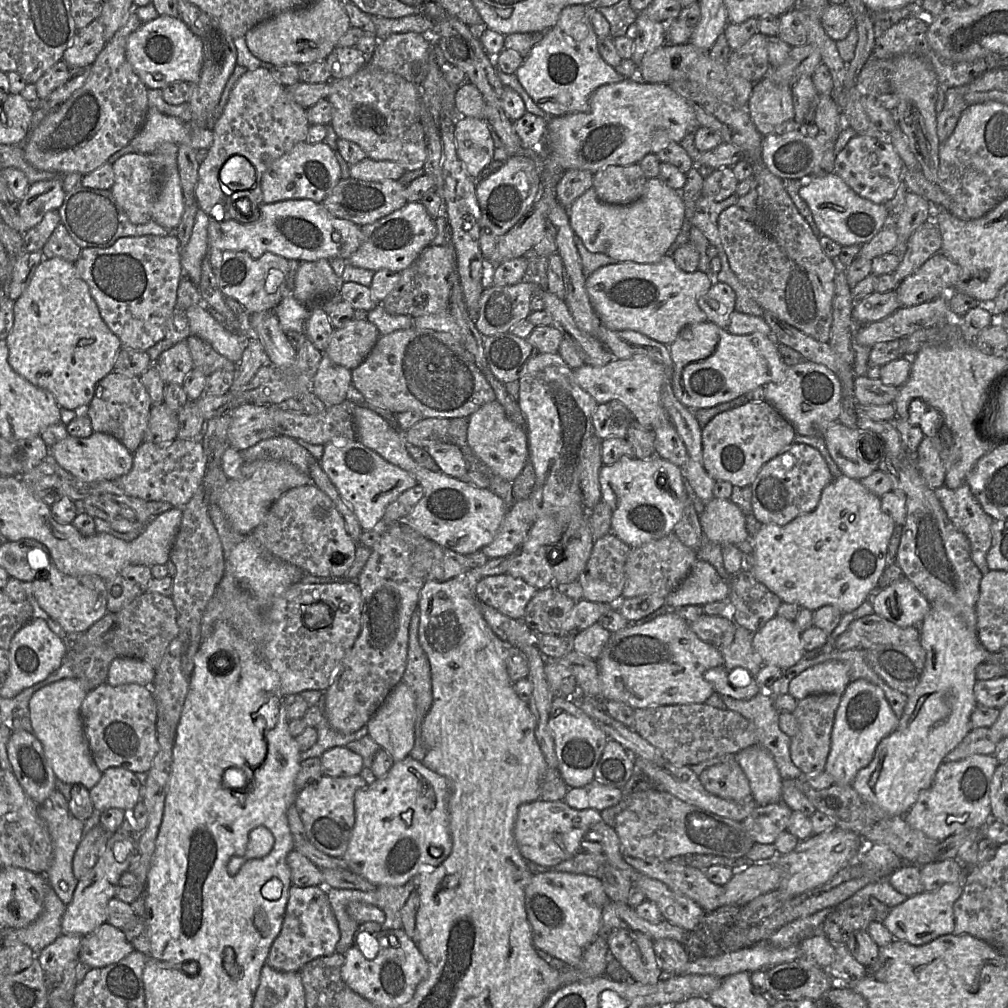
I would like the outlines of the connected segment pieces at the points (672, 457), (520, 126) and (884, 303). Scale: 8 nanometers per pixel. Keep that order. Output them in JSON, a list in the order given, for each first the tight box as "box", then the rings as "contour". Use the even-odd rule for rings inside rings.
[{"box":[655,421,688,470],"contour":[[[669,421],[655,432],[655,450],[657,456],[679,466],[682,470],[688,463],[688,453],[675,426]]]},{"box":[512,112,548,159],"contour":[[[526,112],[521,118],[512,121],[512,126],[521,140],[522,149],[535,159],[540,156],[540,145],[546,133],[548,118]]]},{"box":[852,290,900,325],"contour":[[[896,290],[873,292],[854,304],[852,317],[858,324],[864,325],[884,319],[900,307]]]}]

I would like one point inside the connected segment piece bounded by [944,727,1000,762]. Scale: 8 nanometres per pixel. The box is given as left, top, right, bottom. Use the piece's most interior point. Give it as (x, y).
(981, 741)

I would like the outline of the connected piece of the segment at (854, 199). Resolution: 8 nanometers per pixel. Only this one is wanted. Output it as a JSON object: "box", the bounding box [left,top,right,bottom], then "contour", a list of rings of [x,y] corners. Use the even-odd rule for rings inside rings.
{"box":[799,173,889,247],"contour":[[[834,173],[809,180],[799,189],[799,196],[808,205],[821,234],[842,247],[869,242],[889,223],[889,214],[883,204],[860,197]]]}

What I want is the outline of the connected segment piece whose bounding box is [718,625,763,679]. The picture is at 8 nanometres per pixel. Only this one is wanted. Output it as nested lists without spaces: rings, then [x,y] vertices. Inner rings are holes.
[[[736,625],[731,640],[723,642],[718,649],[726,669],[744,668],[755,679],[763,663],[752,647],[752,635],[753,632]]]

